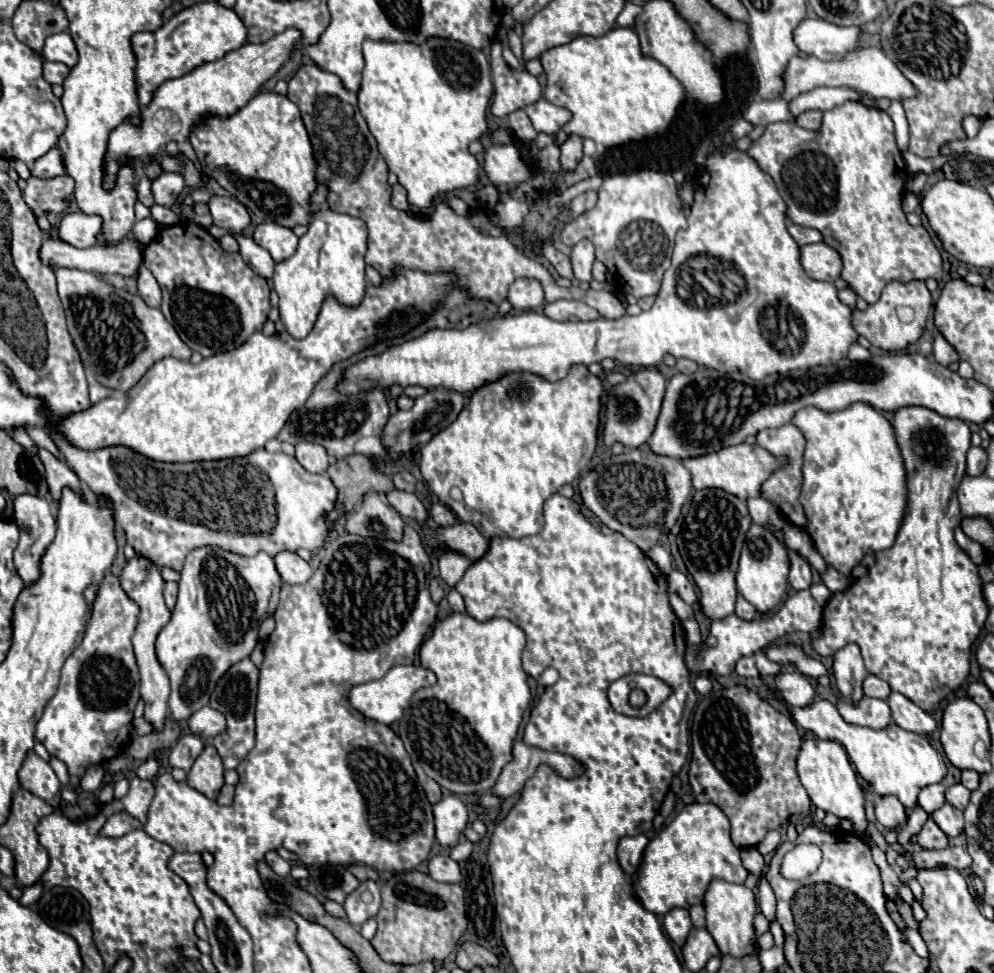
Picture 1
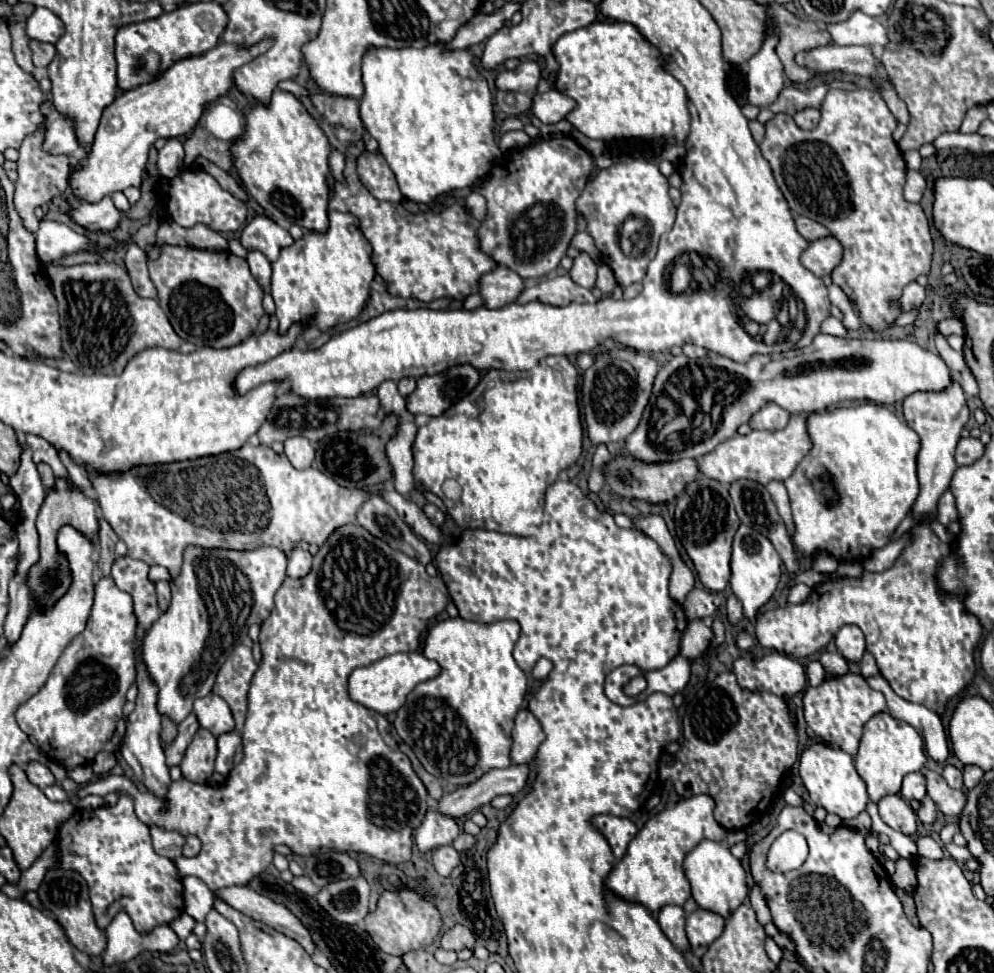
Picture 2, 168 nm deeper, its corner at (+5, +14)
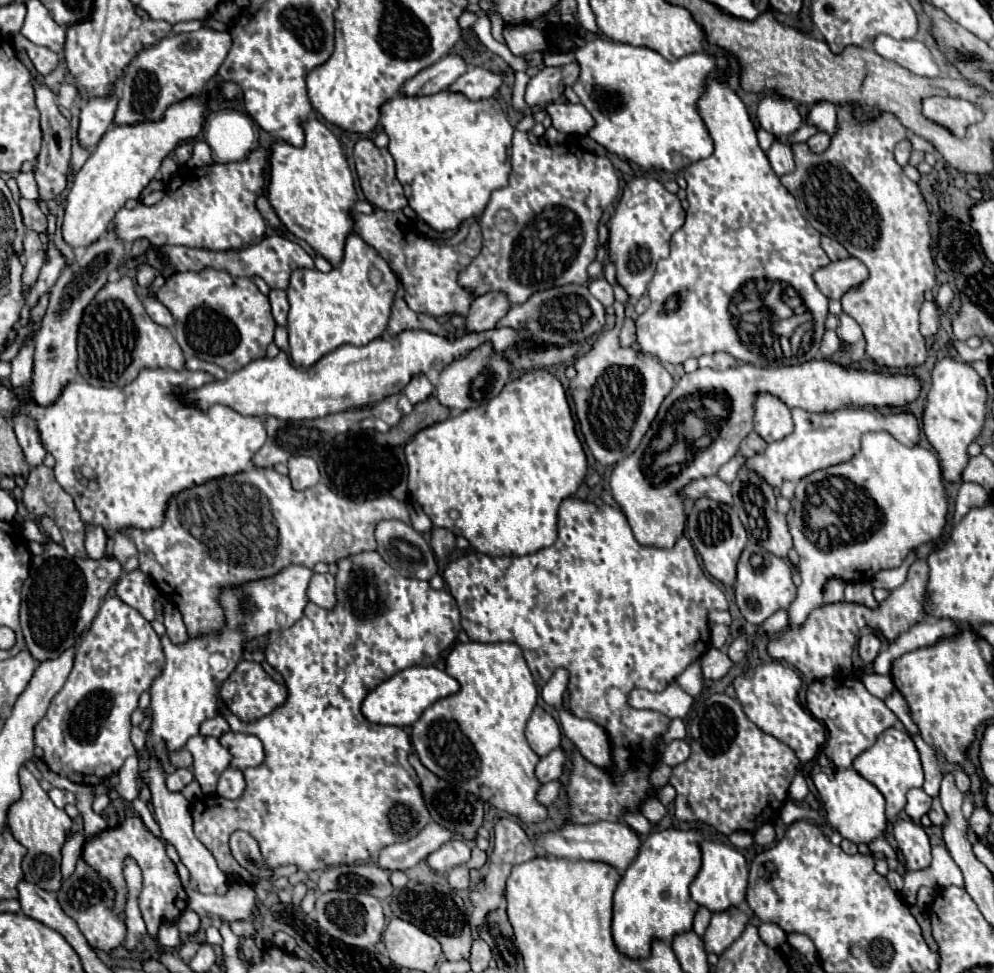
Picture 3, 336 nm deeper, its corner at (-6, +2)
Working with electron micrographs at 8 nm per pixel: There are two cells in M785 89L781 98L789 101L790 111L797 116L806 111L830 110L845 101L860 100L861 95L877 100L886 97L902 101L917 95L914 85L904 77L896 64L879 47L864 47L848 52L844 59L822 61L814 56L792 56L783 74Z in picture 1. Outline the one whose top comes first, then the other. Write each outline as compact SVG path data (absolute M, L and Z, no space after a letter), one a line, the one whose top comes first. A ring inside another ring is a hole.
M864 47L854 52L848 52L844 59L822 61L814 56L792 56L783 74L785 89L781 98L786 101L807 93L818 87L849 87L856 90L861 95L877 100L886 97L890 100L902 101L917 95L914 85L904 77L896 64L884 54L884 50L879 47Z
M818 87L807 93L801 93L789 102L790 111L797 116L806 111L830 110L845 101L860 100L861 94L849 87Z

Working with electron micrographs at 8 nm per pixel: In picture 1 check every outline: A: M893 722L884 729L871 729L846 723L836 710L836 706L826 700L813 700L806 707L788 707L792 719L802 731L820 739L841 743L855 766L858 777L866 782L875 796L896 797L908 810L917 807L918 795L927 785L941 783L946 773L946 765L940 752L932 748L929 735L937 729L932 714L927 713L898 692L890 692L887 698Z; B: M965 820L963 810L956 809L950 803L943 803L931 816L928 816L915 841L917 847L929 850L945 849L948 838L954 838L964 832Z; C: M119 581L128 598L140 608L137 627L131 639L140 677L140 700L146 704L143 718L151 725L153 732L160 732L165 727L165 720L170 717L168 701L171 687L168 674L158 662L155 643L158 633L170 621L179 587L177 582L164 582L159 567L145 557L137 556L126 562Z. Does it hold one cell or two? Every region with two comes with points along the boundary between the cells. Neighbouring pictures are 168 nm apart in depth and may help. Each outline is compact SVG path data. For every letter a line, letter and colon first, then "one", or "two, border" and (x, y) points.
A: two, border (893, 722), (901, 728), (924, 734), (928, 737)
B: two, border (931, 815), (935, 824), (949, 837)
C: two, border (165, 582), (162, 596), (165, 606), (170, 611)

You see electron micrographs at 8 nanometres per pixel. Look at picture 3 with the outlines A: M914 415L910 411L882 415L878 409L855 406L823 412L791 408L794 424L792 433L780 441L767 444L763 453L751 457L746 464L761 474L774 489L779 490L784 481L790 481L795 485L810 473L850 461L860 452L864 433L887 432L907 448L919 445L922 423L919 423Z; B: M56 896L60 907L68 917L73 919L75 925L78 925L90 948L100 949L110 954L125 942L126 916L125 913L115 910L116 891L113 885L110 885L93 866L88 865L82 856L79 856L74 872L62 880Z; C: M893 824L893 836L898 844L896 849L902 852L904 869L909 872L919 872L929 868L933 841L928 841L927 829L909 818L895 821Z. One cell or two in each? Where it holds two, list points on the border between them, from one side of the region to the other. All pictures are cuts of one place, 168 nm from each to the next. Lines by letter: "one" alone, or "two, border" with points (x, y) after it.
A: one
B: one
C: one

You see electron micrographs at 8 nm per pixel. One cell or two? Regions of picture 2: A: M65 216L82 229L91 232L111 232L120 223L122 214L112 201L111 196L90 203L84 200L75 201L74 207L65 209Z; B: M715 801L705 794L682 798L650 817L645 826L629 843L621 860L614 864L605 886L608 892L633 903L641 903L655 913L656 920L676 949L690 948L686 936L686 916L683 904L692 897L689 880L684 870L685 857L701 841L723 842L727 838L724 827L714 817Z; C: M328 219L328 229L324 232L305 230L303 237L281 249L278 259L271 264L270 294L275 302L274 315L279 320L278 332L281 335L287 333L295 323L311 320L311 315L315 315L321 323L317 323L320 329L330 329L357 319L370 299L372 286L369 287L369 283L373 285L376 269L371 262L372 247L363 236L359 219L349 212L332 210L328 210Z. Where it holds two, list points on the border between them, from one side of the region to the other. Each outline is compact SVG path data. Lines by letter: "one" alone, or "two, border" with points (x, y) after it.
A: one
B: two, border (682, 906), (678, 904), (665, 904), (655, 913)
C: one

